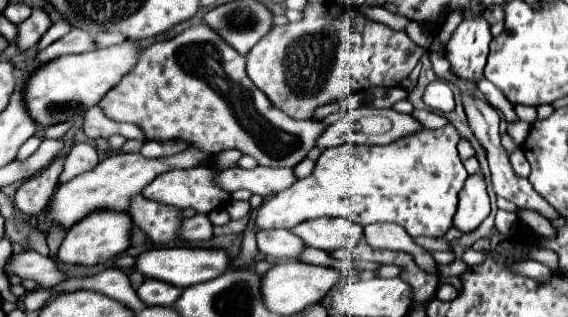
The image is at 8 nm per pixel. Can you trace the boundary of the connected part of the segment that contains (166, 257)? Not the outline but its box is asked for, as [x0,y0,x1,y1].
[137,248,231,288]

